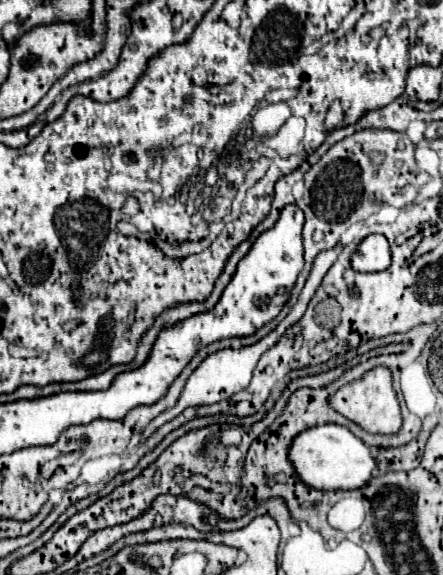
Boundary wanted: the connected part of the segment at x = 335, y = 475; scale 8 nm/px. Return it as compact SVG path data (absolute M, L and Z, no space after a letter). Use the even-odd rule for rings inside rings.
M322 424L306 428L296 434L288 448L288 460L296 468L296 476L316 490L354 490L368 484L376 470L376 460L370 456L370 448L356 438L348 428L338 424Z

